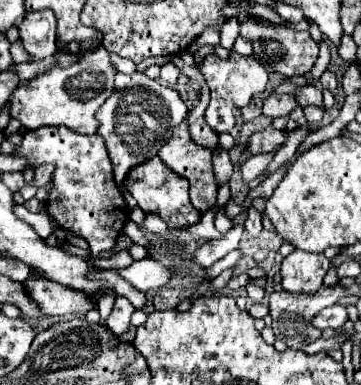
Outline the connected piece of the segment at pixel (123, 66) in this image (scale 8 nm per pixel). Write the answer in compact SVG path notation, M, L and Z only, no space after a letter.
M110 53L110 57L118 71L129 76L136 71L136 66L131 60L119 57L119 55L115 55L115 53Z

